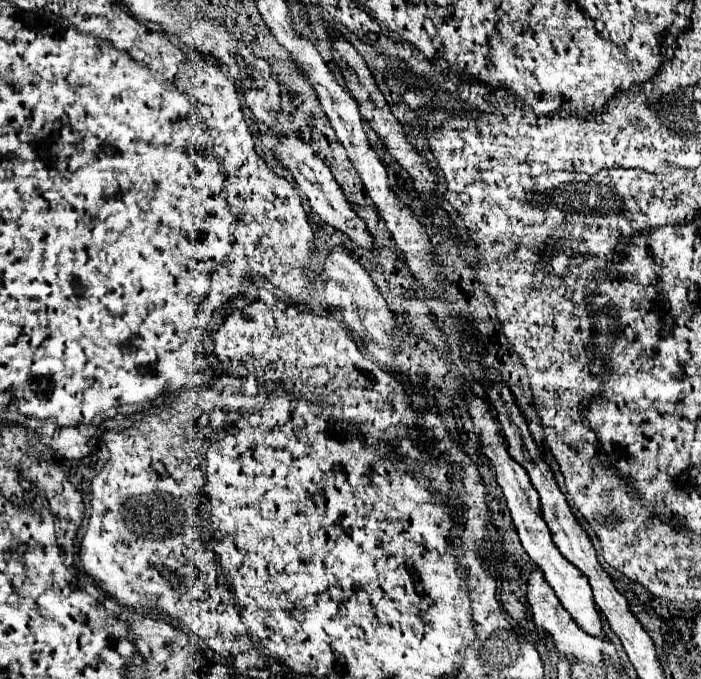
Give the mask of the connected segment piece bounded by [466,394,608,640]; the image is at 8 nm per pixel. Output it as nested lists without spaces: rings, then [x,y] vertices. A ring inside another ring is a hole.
[[[466,394],[466,400],[470,402],[470,414],[474,418],[474,426],[478,430],[478,436],[480,436],[480,442],[482,442],[482,452],[486,454],[486,458],[492,460],[494,468],[496,468],[496,480],[500,484],[500,488],[504,490],[504,498],[508,502],[508,508],[510,508],[510,514],[512,514],[512,520],[514,520],[514,526],[518,530],[518,536],[520,536],[520,542],[524,546],[524,550],[528,552],[528,556],[532,558],[534,566],[544,574],[544,580],[552,586],[554,594],[558,596],[560,604],[564,606],[564,610],[574,618],[574,622],[590,636],[596,636],[596,638],[602,638],[602,640],[608,640],[608,634],[604,632],[604,622],[600,618],[600,612],[594,604],[594,598],[592,598],[592,588],[586,580],[586,576],[582,576],[582,572],[578,572],[578,568],[574,568],[564,556],[562,552],[558,550],[558,546],[552,542],[552,534],[550,534],[550,528],[548,524],[542,520],[542,506],[540,506],[540,496],[536,492],[536,488],[532,486],[530,482],[530,476],[528,472],[512,460],[504,440],[502,440],[502,434],[500,430],[496,428],[494,424],[494,418],[492,418],[492,412],[488,412],[488,404],[482,400],[482,398],[476,398],[474,394]]]

